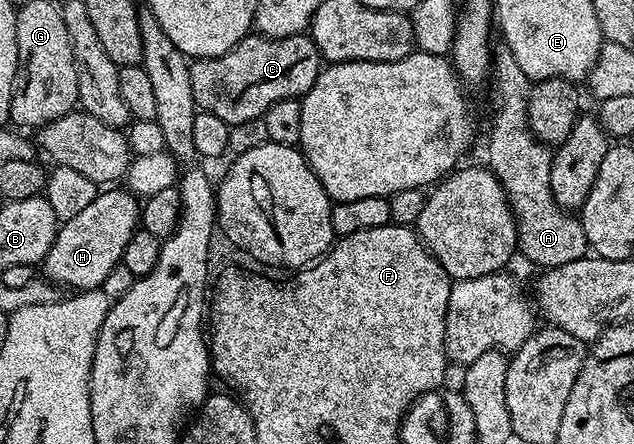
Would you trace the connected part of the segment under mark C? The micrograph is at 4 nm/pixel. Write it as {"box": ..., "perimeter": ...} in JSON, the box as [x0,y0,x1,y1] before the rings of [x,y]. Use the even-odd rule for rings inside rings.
{"box":[189,34,324,125],"perimeter":[[[248,34],[225,54],[192,59],[189,82],[193,82],[193,98],[202,111],[217,114],[226,124],[234,125],[263,117],[273,102],[299,100],[317,82],[324,64],[310,35],[273,40],[262,34]]]}

